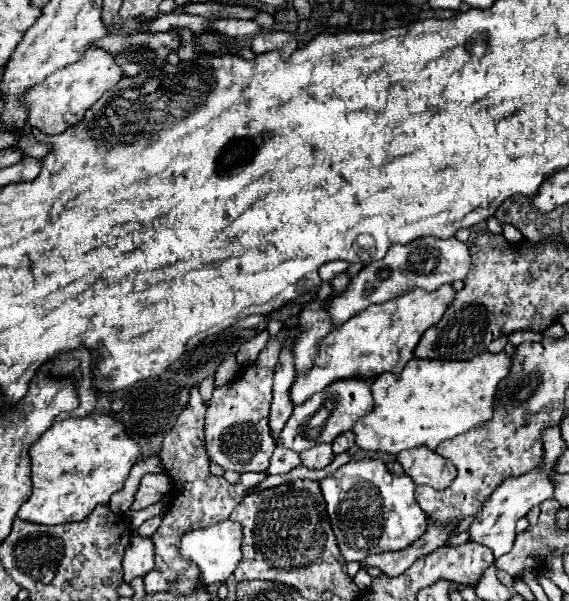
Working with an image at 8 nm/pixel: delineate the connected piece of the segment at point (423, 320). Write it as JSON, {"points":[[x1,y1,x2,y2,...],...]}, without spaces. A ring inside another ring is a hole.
{"points":[[444,284,434,292,426,290,412,290,406,292,392,302,374,304,366,310,360,310,354,318,344,322,344,326,332,330,322,342,318,358,314,360,314,368,308,374,298,374,296,382,292,386,292,402,302,404,312,394,324,390,328,384,332,384,338,378,370,378,384,372,400,374,408,360,414,358,414,348,422,334,434,326,444,310,454,300,454,288,452,284]]}

